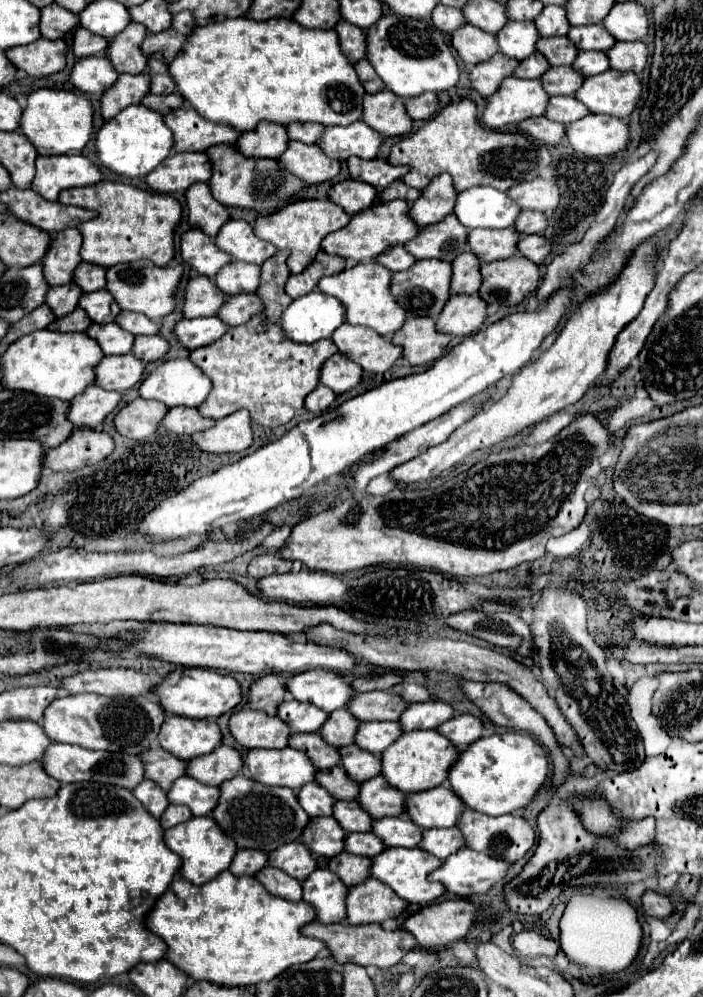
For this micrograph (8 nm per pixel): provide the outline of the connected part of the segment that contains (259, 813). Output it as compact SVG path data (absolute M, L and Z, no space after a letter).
M238 774L236 778L226 780L220 790L222 796L218 806L212 810L212 818L230 838L236 840L238 848L258 848L264 852L272 852L286 844L286 834L288 842L300 840L302 830L310 820L310 816L300 806L296 792L290 788L264 786L256 780Z

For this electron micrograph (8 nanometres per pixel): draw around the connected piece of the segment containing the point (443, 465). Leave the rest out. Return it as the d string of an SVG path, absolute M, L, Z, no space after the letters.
M656 238L638 246L638 250L630 256L628 266L624 266L624 270L620 272L620 278L616 278L616 282L608 290L596 294L594 298L588 298L584 306L576 308L576 312L560 330L556 342L546 352L542 352L540 358L514 374L514 384L498 402L484 408L480 414L476 414L476 418L472 418L472 422L460 426L460 430L454 430L452 438L448 438L440 446L432 446L412 462L396 466L390 472L390 478L398 484L414 484L436 478L474 450L488 448L504 440L506 436L530 428L532 424L538 424L552 414L576 404L596 382L596 378L604 374L608 350L614 346L616 336L622 332L622 328L640 314L642 304L654 286L654 270L662 264L662 258L654 252L654 240Z

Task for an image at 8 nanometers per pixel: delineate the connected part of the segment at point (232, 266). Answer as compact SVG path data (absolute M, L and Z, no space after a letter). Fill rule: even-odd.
M234 260L216 274L214 282L218 284L222 292L230 296L244 294L244 292L256 292L256 286L260 286L260 266Z

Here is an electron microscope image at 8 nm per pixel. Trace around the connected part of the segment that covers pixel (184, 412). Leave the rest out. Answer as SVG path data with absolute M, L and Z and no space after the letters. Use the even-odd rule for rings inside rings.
M176 406L176 408L170 408L170 412L164 416L162 426L174 434L194 434L194 432L212 428L214 420L200 416L198 408Z

